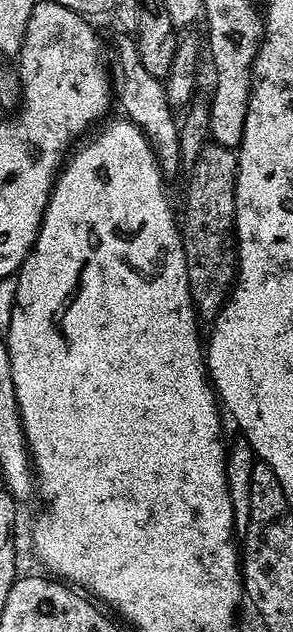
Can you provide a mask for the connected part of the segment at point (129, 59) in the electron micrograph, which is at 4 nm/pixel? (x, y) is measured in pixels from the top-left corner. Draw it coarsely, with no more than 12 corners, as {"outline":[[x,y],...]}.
{"outline":[[120,34],[110,88],[152,143],[165,177],[181,171],[177,117],[161,77]]}

